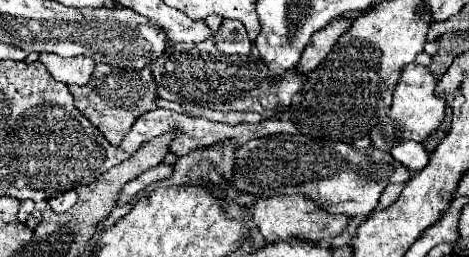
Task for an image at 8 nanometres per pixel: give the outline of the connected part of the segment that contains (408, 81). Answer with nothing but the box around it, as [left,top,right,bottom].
[371,63,445,151]

